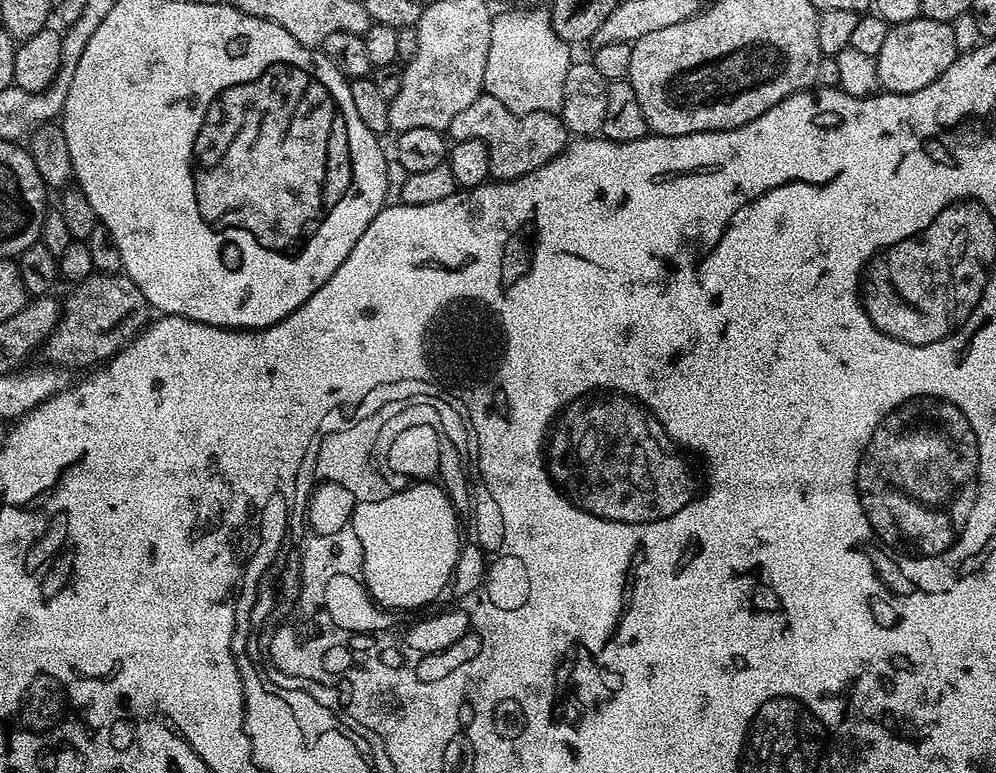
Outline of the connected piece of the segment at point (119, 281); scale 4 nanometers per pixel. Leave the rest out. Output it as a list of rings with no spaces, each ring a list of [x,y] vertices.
[[[96,272],[71,285],[72,293],[63,297],[60,320],[42,345],[49,365],[91,369],[122,351],[150,323],[148,300],[129,276],[115,272]]]

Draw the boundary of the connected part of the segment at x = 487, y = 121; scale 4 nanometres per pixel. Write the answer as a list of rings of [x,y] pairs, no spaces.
[[[481,94],[466,106],[466,110],[461,110],[446,132],[453,141],[478,138],[486,142],[490,150],[490,177],[493,181],[522,178],[522,174],[530,174],[530,170],[546,166],[546,162],[553,160],[570,143],[568,127],[557,113],[535,112],[519,116],[506,110],[498,98],[487,94]]]

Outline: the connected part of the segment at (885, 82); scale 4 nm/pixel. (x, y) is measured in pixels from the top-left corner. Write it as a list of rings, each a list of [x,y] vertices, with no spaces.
[[[911,20],[889,27],[886,43],[876,55],[880,87],[886,92],[913,92],[930,86],[957,58],[952,25],[933,20]]]

